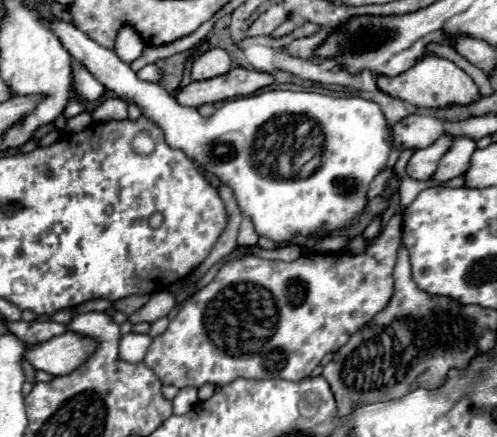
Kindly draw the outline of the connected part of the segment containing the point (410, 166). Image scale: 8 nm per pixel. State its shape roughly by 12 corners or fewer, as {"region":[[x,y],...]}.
{"region":[[445,133],[433,145],[417,149],[407,163],[407,175],[431,179],[439,159],[453,145]]}

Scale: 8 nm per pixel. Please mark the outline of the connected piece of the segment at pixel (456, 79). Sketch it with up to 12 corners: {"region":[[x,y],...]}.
{"region":[[421,57],[381,91],[423,109],[469,105],[475,81],[453,61]]}

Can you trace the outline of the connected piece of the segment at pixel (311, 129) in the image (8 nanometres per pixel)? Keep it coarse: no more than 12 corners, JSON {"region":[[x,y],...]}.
{"region":[[51,21],[71,57],[229,185],[275,243],[343,231],[387,165],[361,97],[263,91],[211,117]]}

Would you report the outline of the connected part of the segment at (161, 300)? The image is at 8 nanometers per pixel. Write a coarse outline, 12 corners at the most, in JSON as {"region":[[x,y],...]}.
{"region":[[167,291],[153,293],[149,303],[131,315],[131,323],[155,323],[177,303]]}

